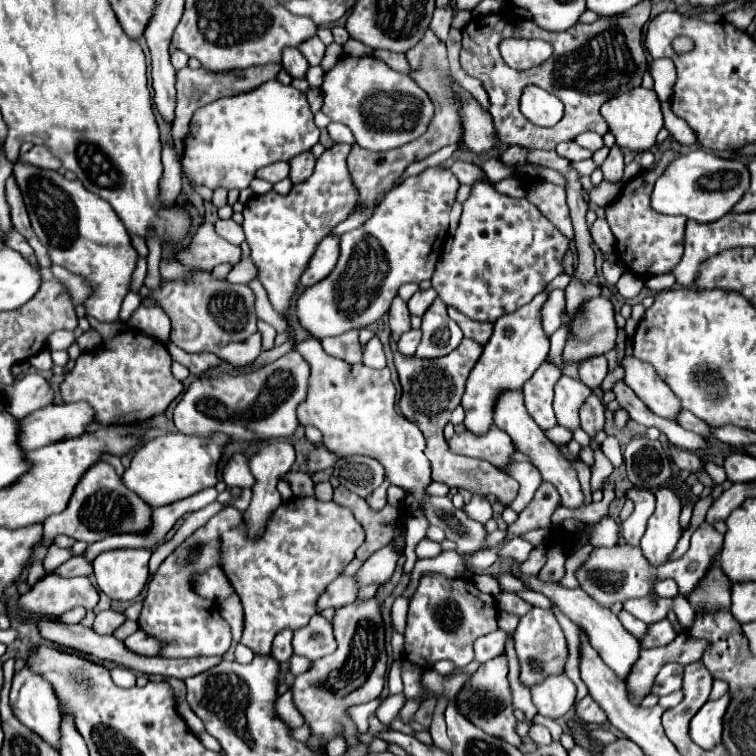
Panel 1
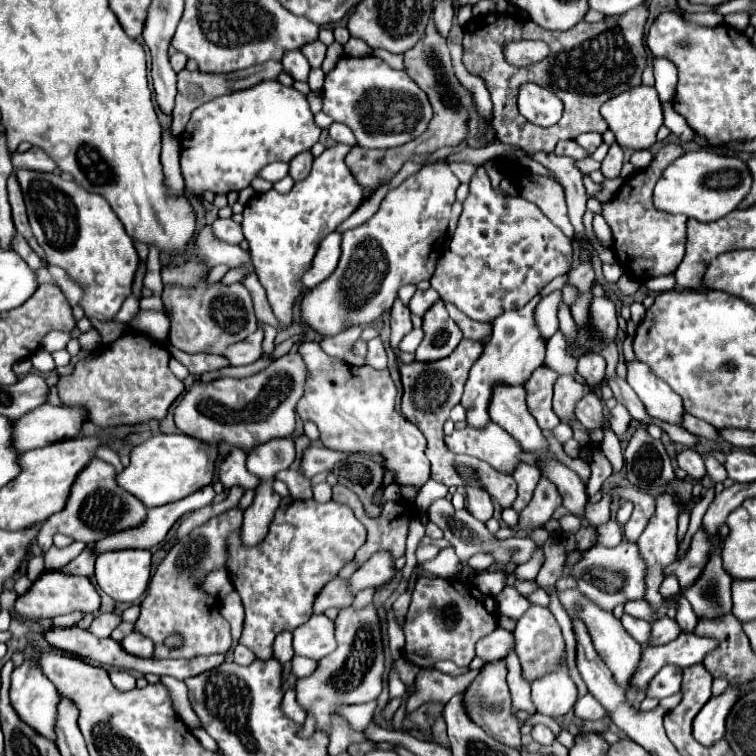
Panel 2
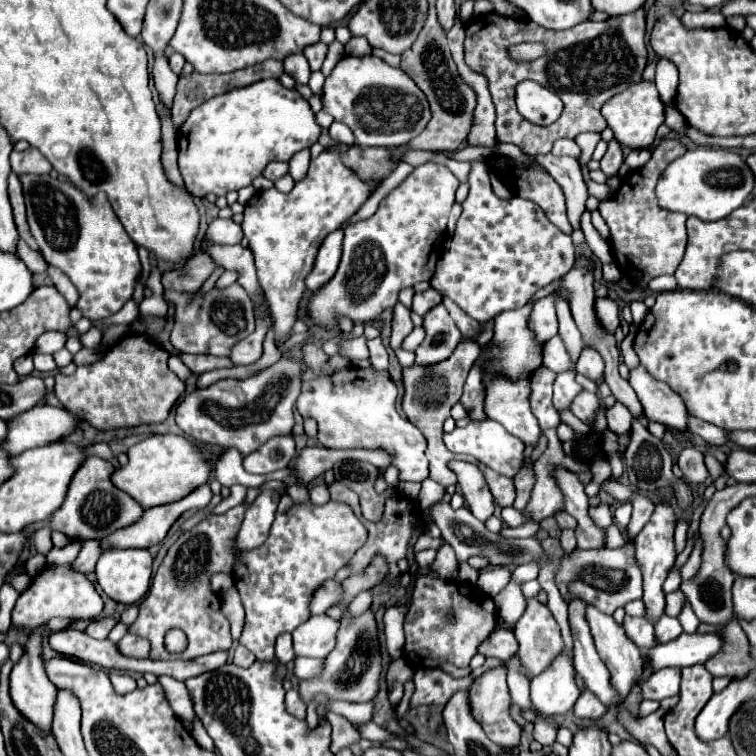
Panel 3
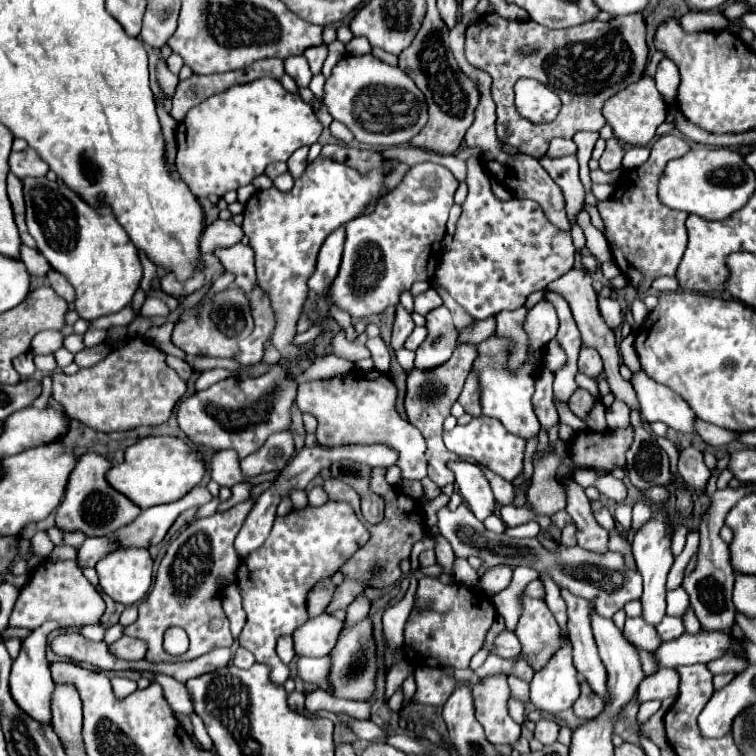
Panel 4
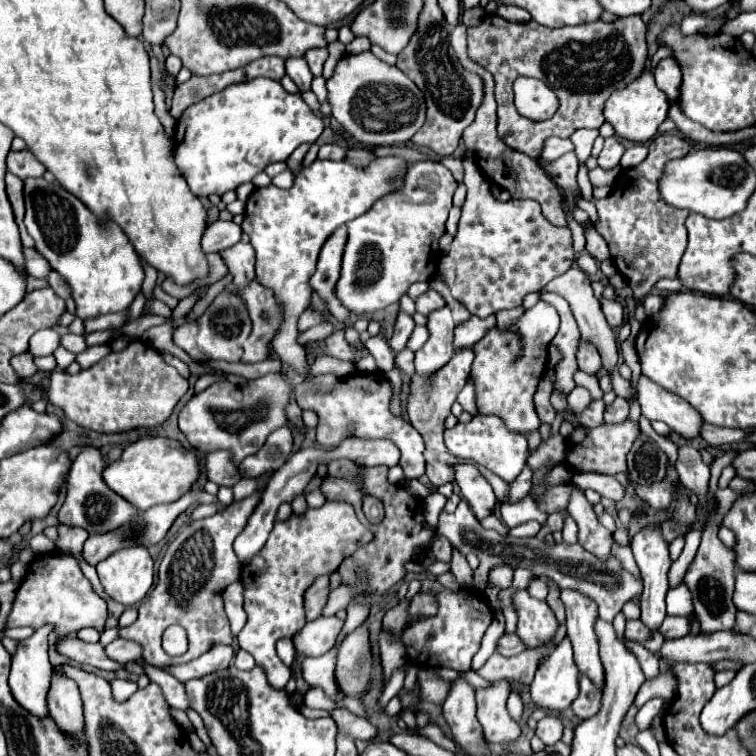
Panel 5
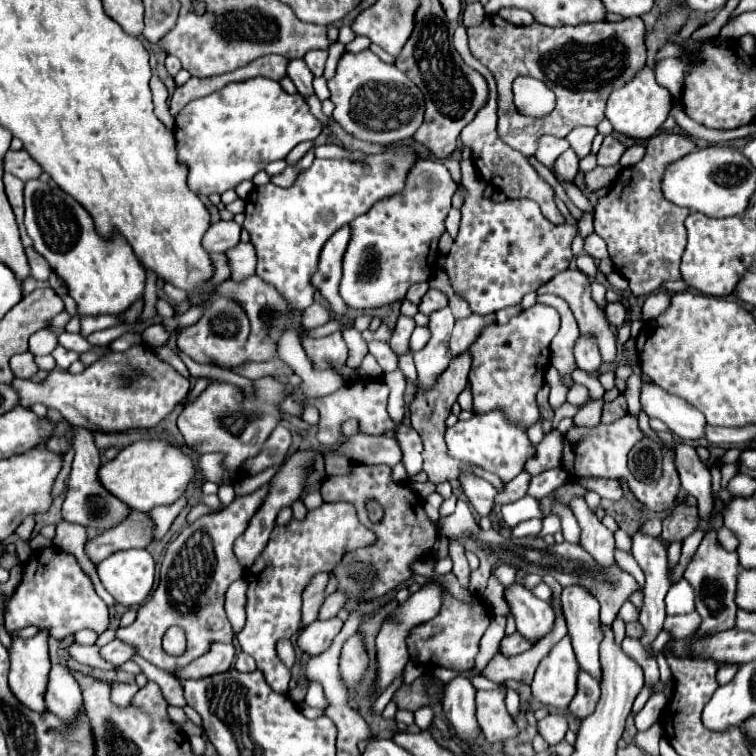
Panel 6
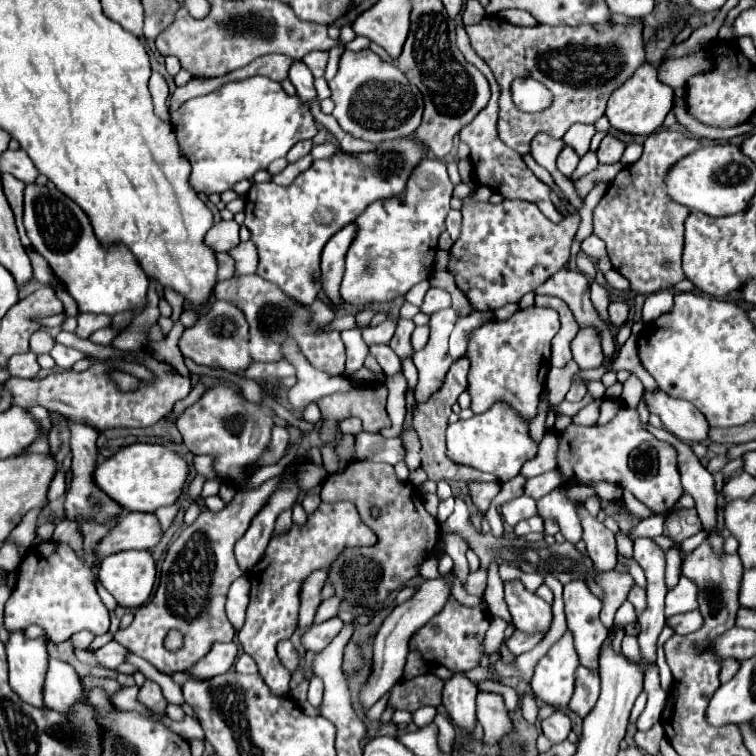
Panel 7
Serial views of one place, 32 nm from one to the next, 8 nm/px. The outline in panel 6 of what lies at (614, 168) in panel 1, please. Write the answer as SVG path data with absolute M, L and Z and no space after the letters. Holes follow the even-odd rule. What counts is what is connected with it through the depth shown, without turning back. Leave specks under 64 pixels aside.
M606 136L604 144L598 152L598 166L614 166L620 162L620 156L624 154L624 144L620 144L614 136Z

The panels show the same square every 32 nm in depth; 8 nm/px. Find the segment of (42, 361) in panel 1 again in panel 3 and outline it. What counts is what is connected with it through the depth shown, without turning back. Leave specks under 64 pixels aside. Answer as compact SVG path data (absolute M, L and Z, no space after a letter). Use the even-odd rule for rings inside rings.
M34 356L34 368L38 372L52 372L56 368L56 362L52 356Z

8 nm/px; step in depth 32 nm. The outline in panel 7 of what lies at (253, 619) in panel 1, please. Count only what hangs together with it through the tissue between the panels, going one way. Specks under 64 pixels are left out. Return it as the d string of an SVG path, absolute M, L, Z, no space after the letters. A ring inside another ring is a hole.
M322 502L312 514L308 514L308 520L302 526L292 524L288 532L278 536L274 534L260 562L250 570L250 574L246 574L252 584L250 604L246 610L246 624L238 632L238 640L244 652L256 660L258 670L272 694L285 696L290 691L290 672L278 660L276 644L290 638L298 628L300 590L306 578L316 570L328 570L344 548L372 546L374 542L376 534L364 526L352 502Z

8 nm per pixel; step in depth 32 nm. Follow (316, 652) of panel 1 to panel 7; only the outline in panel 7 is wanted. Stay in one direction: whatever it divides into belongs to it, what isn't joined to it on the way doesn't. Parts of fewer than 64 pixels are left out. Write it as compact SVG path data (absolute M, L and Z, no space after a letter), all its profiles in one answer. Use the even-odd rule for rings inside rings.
M338 616L326 620L326 622L320 622L320 624L312 624L302 634L302 640L300 642L302 642L302 646L306 650L318 654L318 652L322 652L332 642L332 638L342 630L342 626L344 626L344 622Z

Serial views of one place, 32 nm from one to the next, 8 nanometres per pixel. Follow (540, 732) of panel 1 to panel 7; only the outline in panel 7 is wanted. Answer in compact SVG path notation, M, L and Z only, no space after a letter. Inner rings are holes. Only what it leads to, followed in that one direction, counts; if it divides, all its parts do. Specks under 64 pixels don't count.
M554 712L552 716L544 718L540 722L540 728L542 728L542 734L552 742L552 744L558 744L562 740L566 740L568 732L570 732L570 718L564 714L564 712Z

